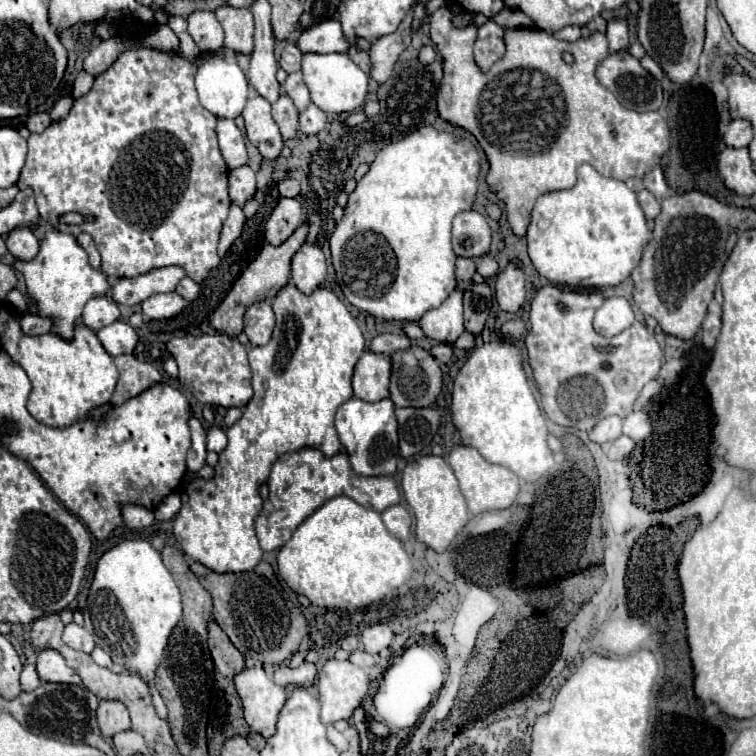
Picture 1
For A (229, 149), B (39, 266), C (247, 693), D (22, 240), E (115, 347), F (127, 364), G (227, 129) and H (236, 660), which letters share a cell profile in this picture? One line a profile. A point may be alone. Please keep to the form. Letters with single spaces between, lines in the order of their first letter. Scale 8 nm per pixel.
A G
B
C
D
E
F
H

